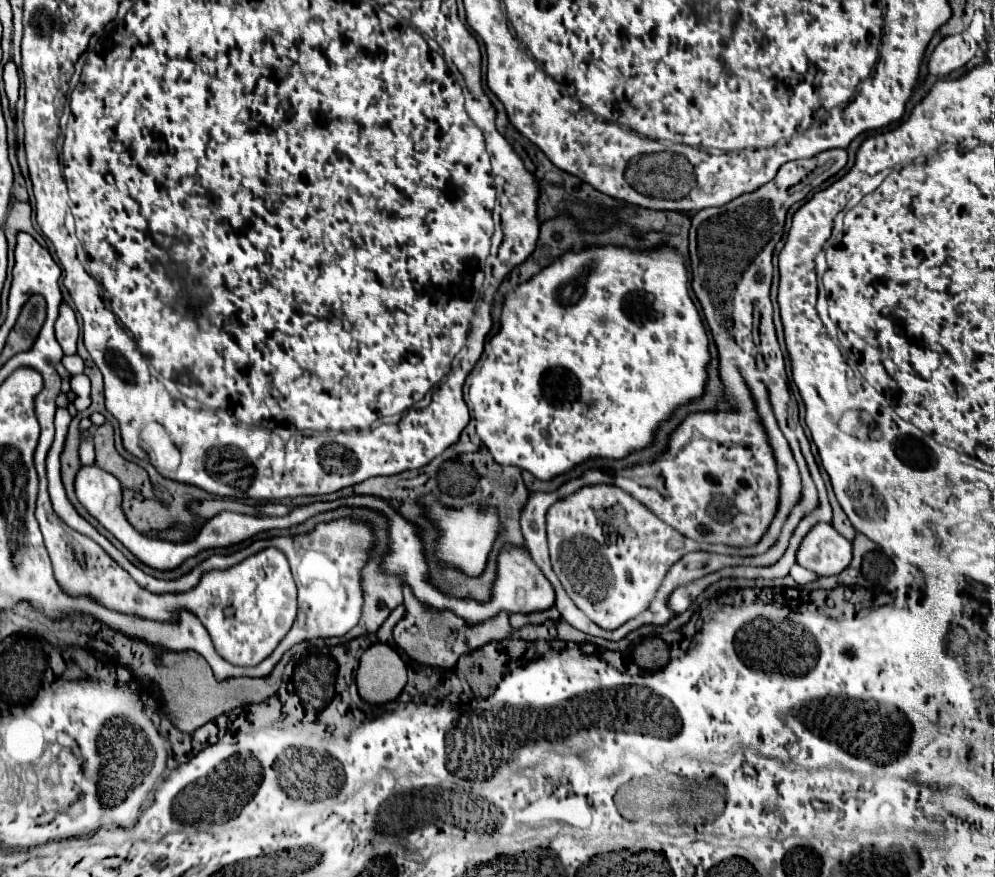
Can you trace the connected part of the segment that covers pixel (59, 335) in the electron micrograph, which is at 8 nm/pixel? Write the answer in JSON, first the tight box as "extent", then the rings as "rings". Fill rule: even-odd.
{"extent":[56,303,80,355],"rings":[[[62,303],[60,307],[60,317],[56,321],[56,339],[64,351],[64,355],[74,355],[76,353],[76,341],[80,335],[80,327],[76,323],[74,311]]]}

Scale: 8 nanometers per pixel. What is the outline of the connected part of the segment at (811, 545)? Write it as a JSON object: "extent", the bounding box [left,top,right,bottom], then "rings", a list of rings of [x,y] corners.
{"extent":[796,523,852,577],"rings":[[[818,523],[804,537],[796,559],[802,567],[812,569],[822,577],[838,575],[852,559],[852,543],[844,539],[832,525]]]}

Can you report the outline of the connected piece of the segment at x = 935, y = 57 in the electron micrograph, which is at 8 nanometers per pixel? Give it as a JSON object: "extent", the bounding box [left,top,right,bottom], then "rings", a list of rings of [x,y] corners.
{"extent":[930,33,976,77],"rings":[[[968,33],[946,37],[930,57],[930,75],[946,77],[948,73],[964,67],[976,55],[976,41]]]}

